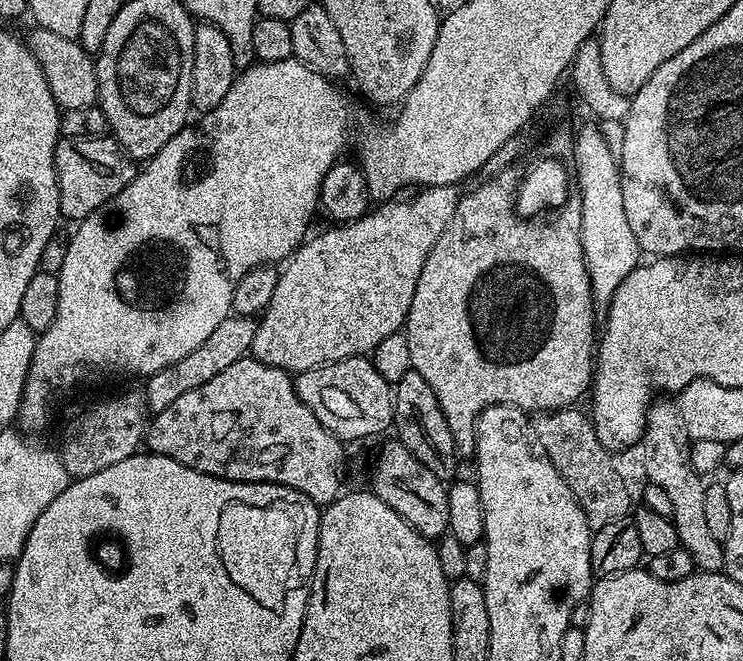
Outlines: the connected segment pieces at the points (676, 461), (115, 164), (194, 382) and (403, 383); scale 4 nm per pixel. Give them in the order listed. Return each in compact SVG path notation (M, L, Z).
M653 402L648 406L644 419L644 472L647 483L662 486L670 497L672 525L678 530L680 547L686 549L690 558L694 558L697 569L702 572L718 572L724 567L724 546L721 540L714 538L709 530L705 517L706 487L702 476L695 472L688 453L690 439L683 428L682 418L676 412L675 403L659 404Z
M111 135L102 138L61 138L56 143L54 166L58 178L60 215L65 221L79 222L94 214L114 194L129 184L138 171L137 165L127 156Z
M229 314L222 322L218 322L210 338L198 346L198 350L186 354L179 362L170 362L162 370L158 370L152 376L147 377L145 388L142 388L142 395L148 401L148 407L153 413L166 410L170 402L178 399L178 394L187 394L190 390L198 390L202 382L210 382L210 378L222 374L222 370L227 370L229 366L234 366L234 362L245 359L252 351L254 334L256 333L257 321L250 316L237 316Z
M409 371L394 384L392 422L395 439L404 444L406 450L410 450L410 454L414 454L414 458L418 458L418 462L422 462L422 466L430 470L430 474L445 482L451 481L457 475L456 443L450 434L450 426L446 426L442 406L438 406L438 398L434 398L434 390L430 390L430 382L426 382L422 374Z

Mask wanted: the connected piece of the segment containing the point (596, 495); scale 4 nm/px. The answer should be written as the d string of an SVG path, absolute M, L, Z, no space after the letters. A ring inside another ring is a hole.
M573 406L537 415L531 421L530 428L535 435L536 432L540 435L539 447L543 455L554 466L554 470L558 470L566 486L570 486L570 494L574 494L578 506L582 506L582 514L586 514L588 527L595 530L606 526L606 522L625 519L633 511L634 503L612 461L613 453L604 448L602 442L598 442L591 415L578 409Z

